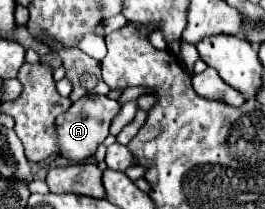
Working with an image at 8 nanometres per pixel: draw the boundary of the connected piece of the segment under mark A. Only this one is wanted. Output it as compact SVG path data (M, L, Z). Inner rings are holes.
M87 95L79 101L75 101L67 113L59 115L55 125L57 125L57 145L59 145L59 155L67 157L73 163L81 163L95 155L97 145L103 143L103 139L109 135L109 125L113 117L119 113L119 103L103 97L103 95Z

